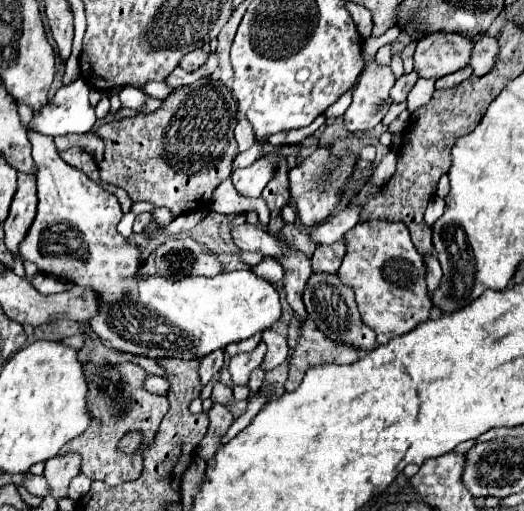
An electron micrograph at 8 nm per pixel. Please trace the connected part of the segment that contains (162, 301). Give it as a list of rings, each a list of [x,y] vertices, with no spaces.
[[[29,130],[27,136],[33,146],[33,160],[37,164],[39,208],[29,232],[19,244],[19,256],[27,262],[33,262],[43,274],[53,274],[79,286],[91,286],[99,292],[101,310],[91,320],[91,328],[103,342],[109,342],[115,350],[149,358],[175,356],[183,360],[195,360],[213,350],[225,348],[231,342],[241,342],[257,332],[265,332],[281,320],[279,292],[271,282],[255,276],[251,270],[225,272],[213,278],[195,276],[171,280],[153,276],[137,280],[139,250],[131,240],[125,240],[117,232],[117,222],[123,216],[119,200],[97,186],[91,178],[85,178],[85,174],[77,168],[65,164],[63,158],[59,158],[51,136],[45,136],[37,130]]]

